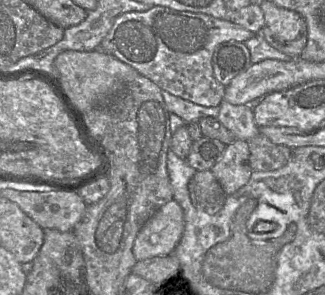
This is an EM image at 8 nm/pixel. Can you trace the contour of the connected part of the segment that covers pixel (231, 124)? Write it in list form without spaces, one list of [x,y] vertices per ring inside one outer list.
[[[223,100],[217,119],[236,139],[247,141],[260,134],[250,105],[233,105]]]

